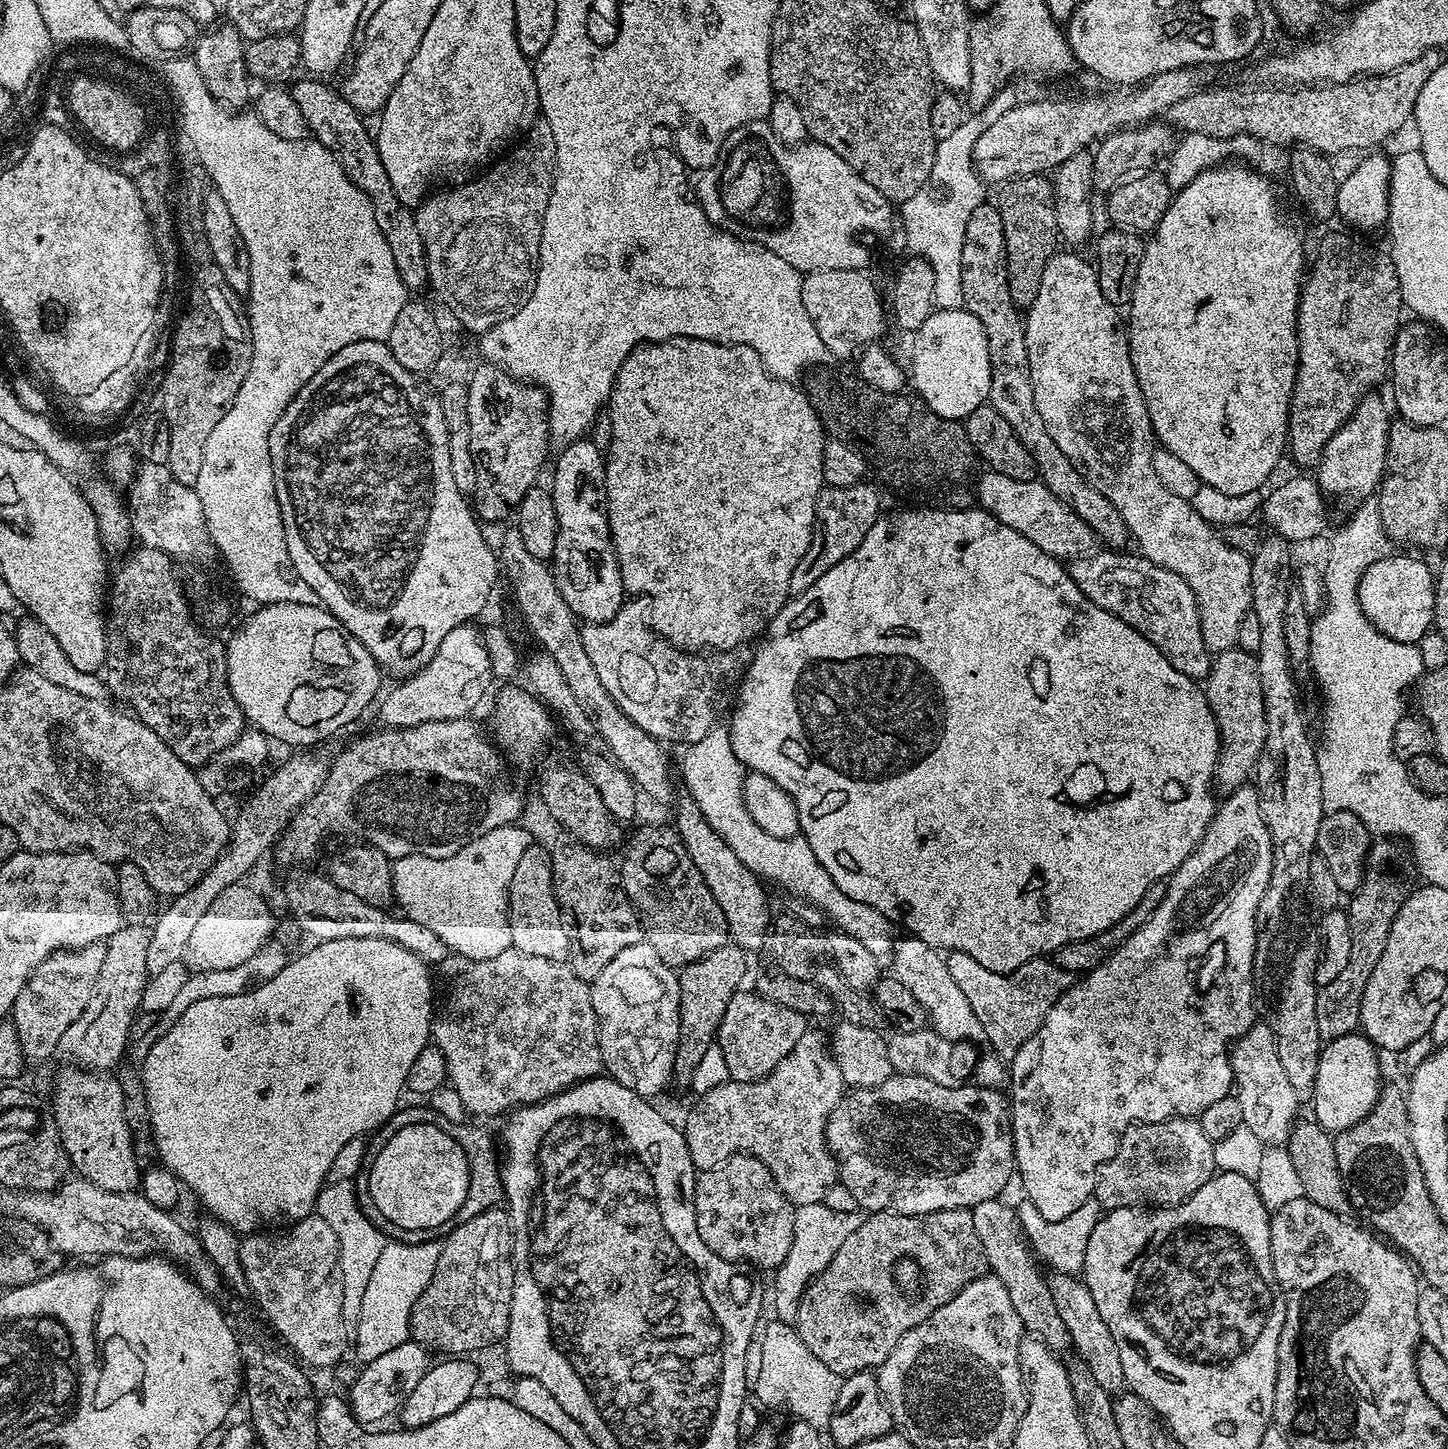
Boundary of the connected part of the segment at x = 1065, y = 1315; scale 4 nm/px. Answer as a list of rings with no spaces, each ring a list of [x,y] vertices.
[[[1052,1274],[1047,1281],[1054,1306],[1058,1306],[1062,1322],[1066,1322],[1066,1330],[1078,1358],[1087,1366],[1090,1374],[1094,1374],[1094,1382],[1098,1382],[1102,1390],[1109,1394],[1119,1393],[1125,1387],[1122,1357],[1118,1354],[1118,1342],[1114,1342],[1114,1334],[1110,1334],[1110,1326],[1102,1322],[1102,1314],[1098,1314],[1098,1306],[1094,1306],[1094,1294],[1085,1286],[1083,1279],[1072,1274]]]

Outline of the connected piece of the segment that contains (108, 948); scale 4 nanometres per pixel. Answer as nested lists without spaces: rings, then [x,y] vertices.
[[[125,923],[104,944],[102,970],[98,973],[98,982],[94,982],[94,994],[74,1026],[62,1034],[59,1051],[65,1052],[73,1065],[86,1070],[112,1070],[123,1058],[124,1047],[128,1040],[130,1044],[134,1032],[132,1023],[136,1020],[136,1012],[141,1011],[142,994],[149,979],[146,952],[151,938],[151,931],[145,925]]]

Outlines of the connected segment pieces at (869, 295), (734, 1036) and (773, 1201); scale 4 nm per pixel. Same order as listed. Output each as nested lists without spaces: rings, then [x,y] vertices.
[[[818,270],[802,279],[802,306],[806,306],[806,314],[810,314],[829,357],[855,357],[861,346],[881,339],[886,304],[880,301],[880,292],[868,274],[864,270]]]
[[[737,990],[734,998],[730,998],[730,1006],[726,1006],[726,1014],[722,1014],[722,1026],[716,1032],[715,1043],[720,1045],[725,1055],[731,1079],[754,1082],[771,1074],[778,1062],[798,1046],[798,1038],[809,1031],[810,1020],[798,1014],[798,1010],[778,1006],[778,1002],[770,1002],[755,991],[744,991]]]
[[[737,1154],[726,1158],[726,1162],[714,1165],[712,1169],[701,1171],[696,1178],[696,1197],[692,1204],[696,1207],[698,1234],[702,1242],[706,1242],[706,1246],[710,1246],[710,1250],[714,1250],[714,1254],[723,1260],[770,1270],[776,1270],[786,1262],[794,1241],[796,1208],[777,1186],[772,1171],[757,1156]]]

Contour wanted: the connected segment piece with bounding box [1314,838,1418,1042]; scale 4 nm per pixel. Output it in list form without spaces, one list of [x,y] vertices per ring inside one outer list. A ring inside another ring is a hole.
[[[1376,838],[1371,841],[1367,871],[1360,887],[1351,893],[1349,904],[1346,904],[1348,925],[1350,926],[1350,959],[1346,967],[1339,972],[1334,982],[1319,985],[1314,1006],[1314,1018],[1318,1018],[1318,1034],[1321,1041],[1327,1042],[1342,1038],[1343,1035],[1355,1033],[1360,1028],[1360,1011],[1362,998],[1366,994],[1366,982],[1386,950],[1386,938],[1390,938],[1390,926],[1413,895],[1412,883],[1418,880],[1418,869],[1412,859],[1411,851],[1399,839]]]

